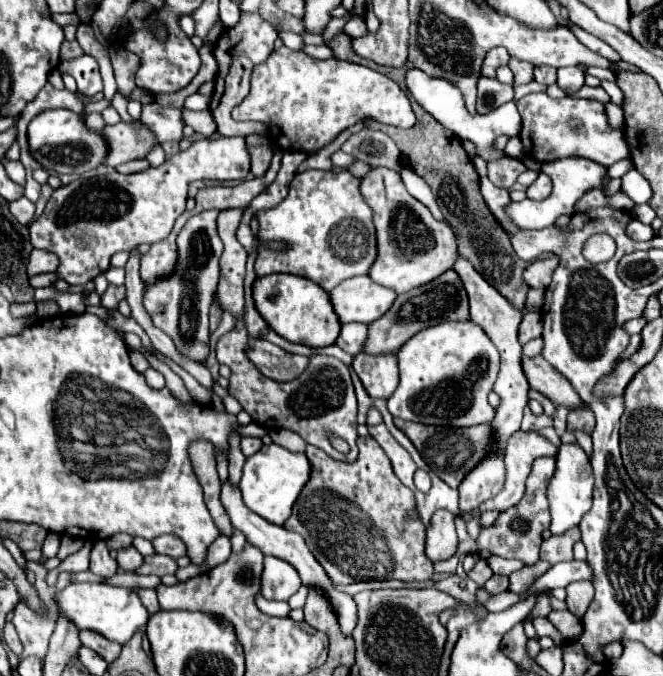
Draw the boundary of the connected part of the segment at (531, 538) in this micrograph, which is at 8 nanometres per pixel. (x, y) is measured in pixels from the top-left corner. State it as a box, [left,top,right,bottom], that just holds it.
[477,458,555,564]

